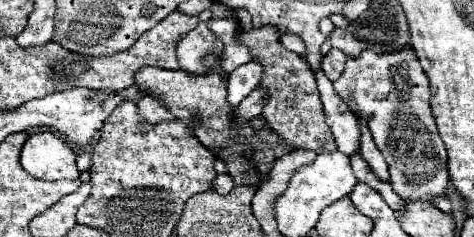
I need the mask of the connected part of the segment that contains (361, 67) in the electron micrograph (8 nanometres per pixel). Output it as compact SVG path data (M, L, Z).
M413 49L387 55L363 51L359 59L347 59L345 71L333 87L353 113L367 119L375 145L385 155L391 185L399 197L429 201L433 195L445 195L445 187L449 185L447 151L431 115L429 81Z

